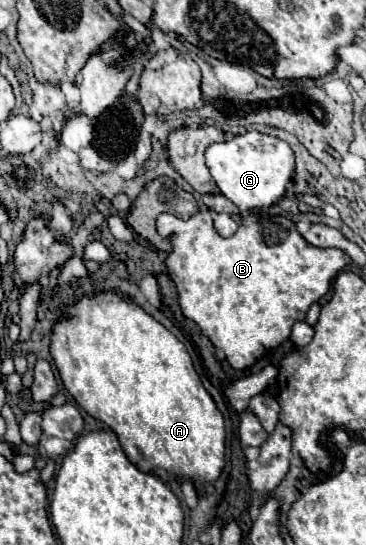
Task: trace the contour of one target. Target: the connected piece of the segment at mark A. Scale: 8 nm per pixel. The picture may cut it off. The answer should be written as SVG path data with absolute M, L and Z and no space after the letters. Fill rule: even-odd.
M115 290L81 296L73 306L57 310L49 350L67 392L89 416L113 428L127 458L139 470L153 472L155 466L179 478L189 476L205 484L217 480L225 454L223 416L203 388L185 346L139 304Z

